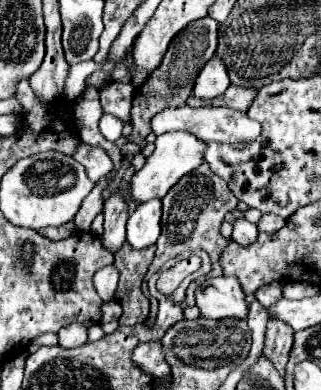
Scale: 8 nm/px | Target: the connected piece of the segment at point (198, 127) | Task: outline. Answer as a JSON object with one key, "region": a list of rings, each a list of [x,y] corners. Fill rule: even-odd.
{"region":[[[181,106],[181,108],[167,108],[163,112],[159,112],[159,116],[155,116],[155,120],[151,122],[153,132],[165,134],[171,130],[189,130],[193,132],[199,140],[203,142],[221,142],[221,144],[229,144],[235,150],[243,150],[247,144],[251,144],[261,134],[262,127],[255,120],[251,120],[245,112],[233,110],[233,108],[189,108],[189,106]]]}

